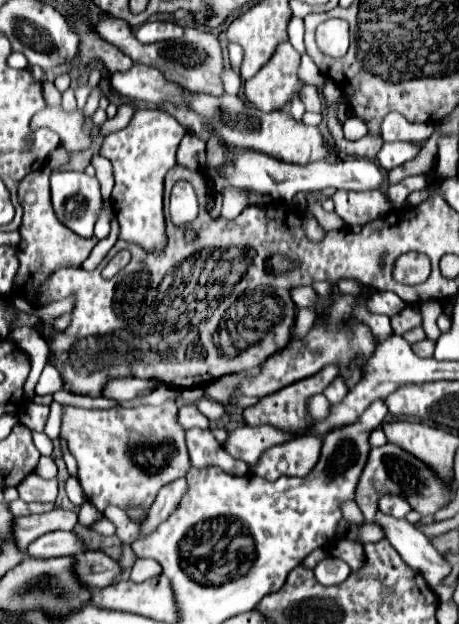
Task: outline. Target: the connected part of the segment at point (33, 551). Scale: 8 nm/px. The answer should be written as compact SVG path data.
M55 530L33 540L27 548L27 554L31 558L55 558L55 556L73 556L83 550L85 550L83 544L73 532Z

